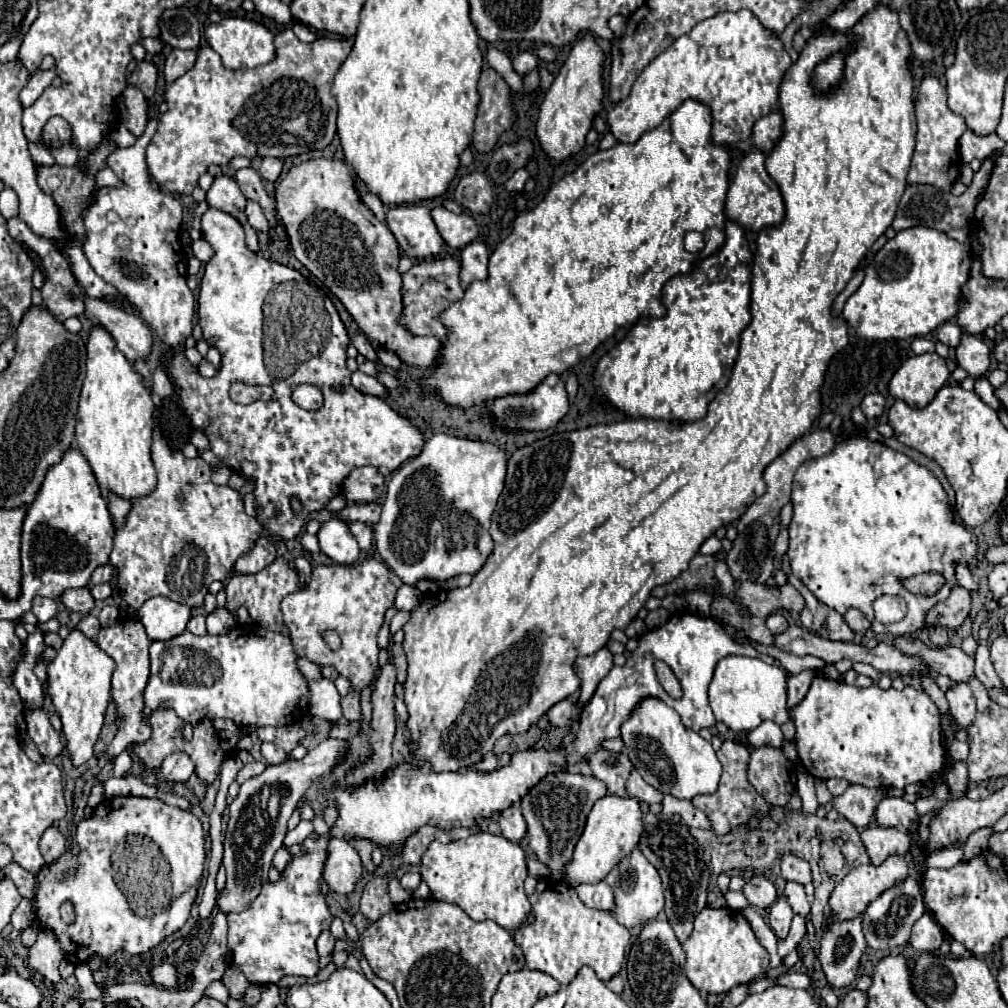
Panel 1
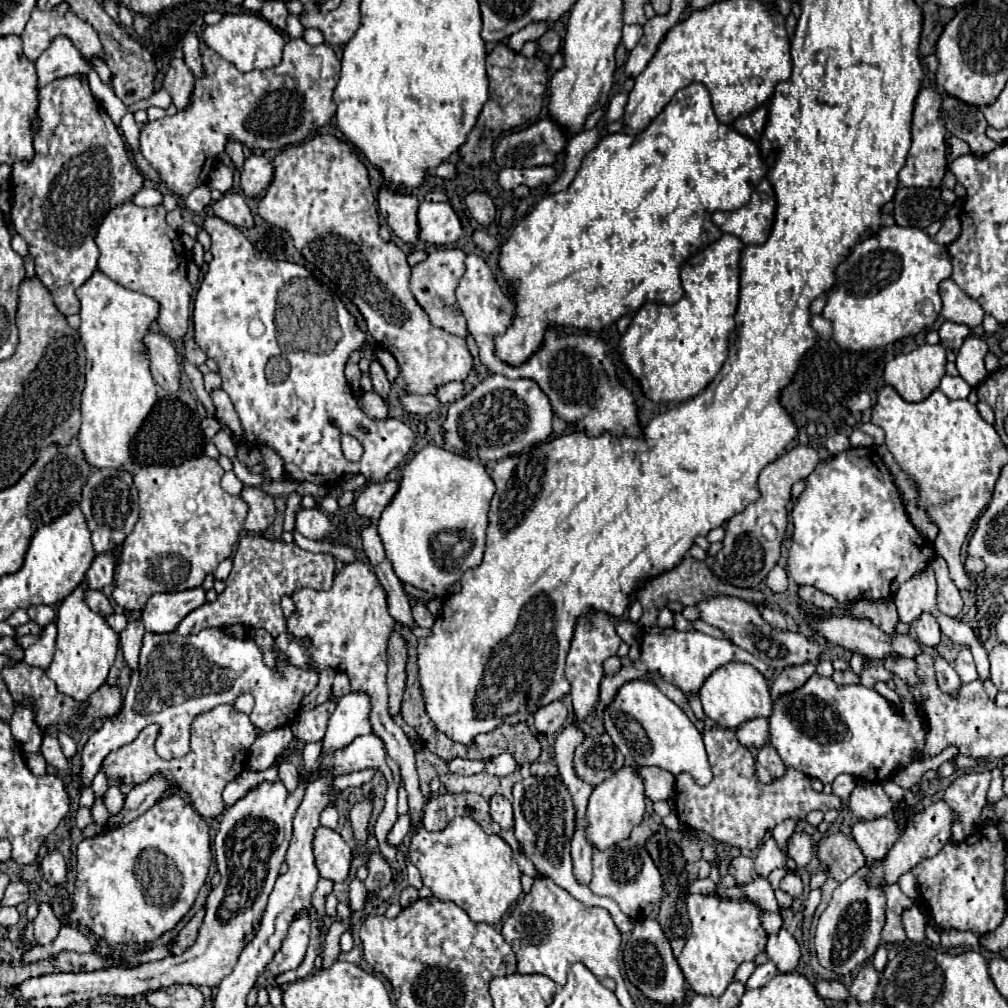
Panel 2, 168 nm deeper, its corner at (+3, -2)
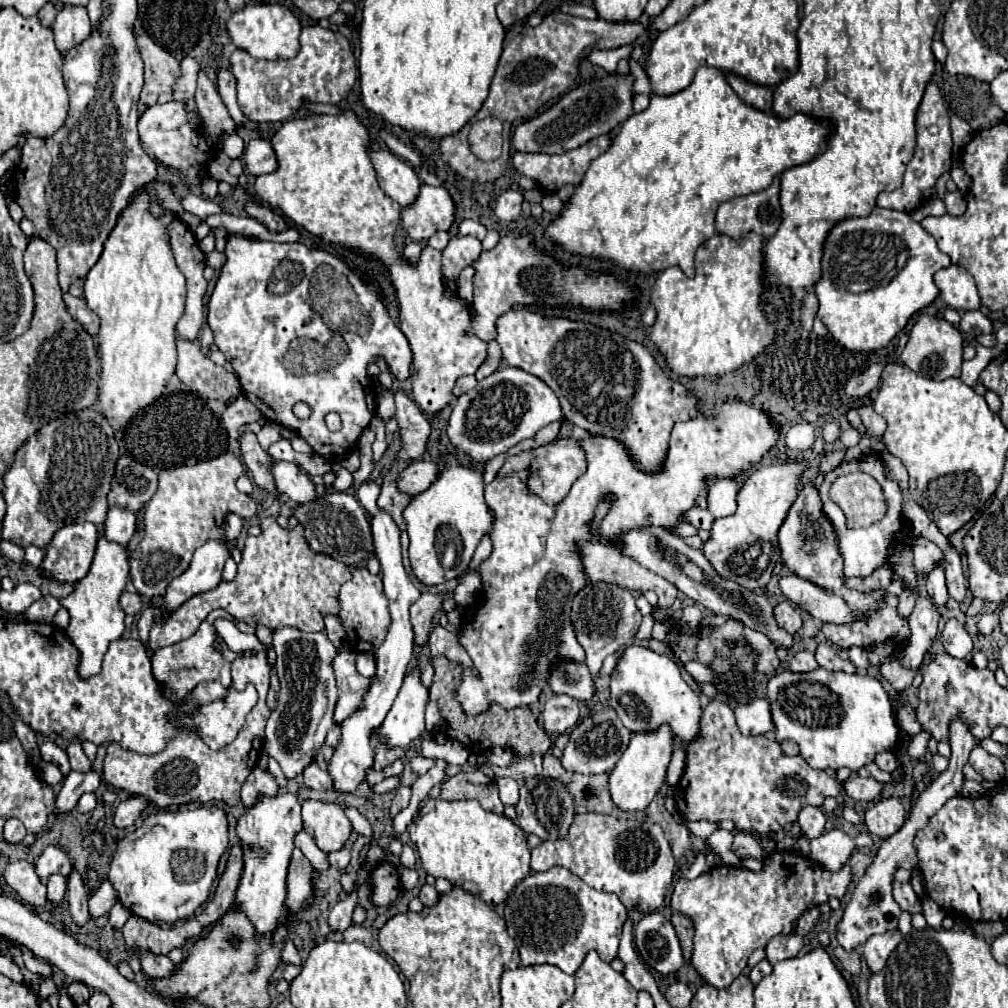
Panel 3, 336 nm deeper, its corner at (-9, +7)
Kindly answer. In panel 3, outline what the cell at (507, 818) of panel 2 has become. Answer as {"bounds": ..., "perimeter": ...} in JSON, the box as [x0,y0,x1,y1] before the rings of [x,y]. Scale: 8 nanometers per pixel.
{"bounds":[496,777,518,805],"perimeter":[[[502,777],[496,781],[500,789],[500,799],[504,805],[516,805],[518,803],[518,783],[512,777]]]}

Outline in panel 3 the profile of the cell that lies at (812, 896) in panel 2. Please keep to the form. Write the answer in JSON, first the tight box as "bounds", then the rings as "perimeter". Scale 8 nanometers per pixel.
{"bounds":[810,829,873,871],"perimeter":[[[830,829],[830,831],[824,831],[824,835],[810,839],[810,857],[816,859],[826,869],[838,871],[846,863],[854,847],[859,845],[872,847],[873,840],[868,832],[850,839],[842,829]]]}

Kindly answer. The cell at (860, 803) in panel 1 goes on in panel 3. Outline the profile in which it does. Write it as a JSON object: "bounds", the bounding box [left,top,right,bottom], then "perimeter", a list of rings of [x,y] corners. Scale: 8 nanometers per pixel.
{"bounds":[674,697,840,835],"perimeter":[[[714,697],[704,709],[700,717],[700,735],[692,741],[692,745],[686,749],[686,771],[680,777],[680,783],[674,787],[674,799],[678,813],[686,821],[724,821],[732,819],[736,823],[738,831],[746,833],[758,833],[758,835],[768,835],[780,831],[784,825],[794,823],[798,819],[798,813],[808,807],[820,807],[826,797],[836,797],[840,793],[840,785],[826,775],[826,771],[812,769],[804,761],[802,755],[788,757],[784,755],[782,747],[778,741],[768,739],[766,735],[750,735],[744,737],[734,719],[732,707]]]}

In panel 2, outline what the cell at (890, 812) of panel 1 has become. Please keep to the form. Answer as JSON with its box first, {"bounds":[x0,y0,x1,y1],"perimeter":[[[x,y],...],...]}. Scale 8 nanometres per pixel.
{"bounds":[848,784,896,820],"perimeter":[[[882,784],[856,786],[850,794],[848,806],[854,812],[854,816],[858,816],[862,820],[874,820],[880,816],[888,816],[896,808],[896,804],[884,792]]]}

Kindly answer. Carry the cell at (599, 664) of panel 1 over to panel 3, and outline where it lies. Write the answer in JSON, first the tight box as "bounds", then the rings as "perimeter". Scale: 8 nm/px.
{"bounds":[570,581,642,677],"perimeter":[[[598,581],[598,583],[588,583],[588,587],[584,587],[576,593],[576,599],[572,601],[570,619],[572,619],[574,631],[576,631],[578,643],[586,651],[586,665],[588,665],[590,673],[596,677],[602,667],[602,661],[610,653],[616,653],[624,645],[632,643],[632,639],[640,627],[642,613],[638,611],[634,597],[628,589]]]}

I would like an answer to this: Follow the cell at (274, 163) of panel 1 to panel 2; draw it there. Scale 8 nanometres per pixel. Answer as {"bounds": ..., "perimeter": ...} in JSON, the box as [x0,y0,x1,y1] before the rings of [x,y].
{"bounds":[240,156,274,198],"perimeter":[[[250,156],[246,158],[242,170],[240,170],[240,186],[246,194],[246,198],[260,196],[268,184],[274,178],[274,166],[264,156]]]}

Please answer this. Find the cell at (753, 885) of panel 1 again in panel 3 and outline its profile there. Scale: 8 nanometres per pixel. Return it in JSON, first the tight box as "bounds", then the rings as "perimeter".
{"bounds":[732,831,764,859],"perimeter":[[[738,831],[734,835],[734,841],[732,841],[732,851],[742,859],[742,857],[756,857],[756,859],[764,859],[764,851],[762,847],[758,845],[758,841],[750,835],[750,833],[744,833],[744,831]]]}

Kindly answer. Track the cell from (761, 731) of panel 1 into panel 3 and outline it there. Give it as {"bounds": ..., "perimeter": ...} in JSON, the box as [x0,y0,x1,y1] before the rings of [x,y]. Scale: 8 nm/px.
{"bounds":[734,699,774,735],"perimeter":[[[748,699],[736,705],[734,709],[736,723],[742,735],[764,735],[774,729],[772,715],[770,715],[770,703],[766,699]]]}

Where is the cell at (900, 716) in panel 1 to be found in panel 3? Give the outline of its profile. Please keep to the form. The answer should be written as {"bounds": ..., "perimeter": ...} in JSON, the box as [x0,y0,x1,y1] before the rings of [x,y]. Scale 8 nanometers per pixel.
{"bounds":[766,667,898,771],"perimeter":[[[822,667],[810,673],[792,673],[790,669],[784,669],[770,677],[766,687],[766,699],[772,711],[776,741],[784,739],[796,741],[800,745],[800,755],[814,769],[850,767],[852,771],[858,771],[860,767],[872,763],[876,753],[892,749],[898,739],[898,725],[890,711],[888,693],[884,691],[882,683],[870,675],[860,675],[860,673],[848,675],[842,671],[832,673]]]}

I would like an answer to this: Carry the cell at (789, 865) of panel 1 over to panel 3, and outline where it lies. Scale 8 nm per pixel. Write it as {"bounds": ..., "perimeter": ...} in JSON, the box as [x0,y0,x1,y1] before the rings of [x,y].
{"bounds":[798,807,826,839],"perimeter":[[[804,807],[798,815],[798,825],[808,839],[814,839],[814,837],[824,833],[826,815],[820,807]]]}

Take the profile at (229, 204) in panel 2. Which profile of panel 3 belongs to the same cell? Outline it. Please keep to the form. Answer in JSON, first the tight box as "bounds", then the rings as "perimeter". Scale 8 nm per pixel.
{"bounds":[246,203,288,233],"perimeter":[[[248,203],[248,205],[246,205],[246,211],[248,211],[250,217],[258,219],[260,223],[264,223],[270,231],[280,233],[280,231],[286,231],[286,229],[288,229],[288,223],[284,221],[284,217],[280,217],[278,213],[274,213],[272,209],[268,209],[268,207],[264,207],[264,205]]]}

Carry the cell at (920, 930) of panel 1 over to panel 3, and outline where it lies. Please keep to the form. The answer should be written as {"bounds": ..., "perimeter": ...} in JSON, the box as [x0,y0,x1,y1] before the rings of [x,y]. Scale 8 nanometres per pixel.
{"bounds":[892,879,922,913],"perimeter":[[[894,879],[892,881],[892,895],[894,895],[896,903],[902,909],[906,909],[910,913],[920,913],[922,911],[920,901],[918,901],[918,897],[916,897],[916,893],[914,893],[914,889],[912,889],[910,883],[900,883],[900,881]]]}

